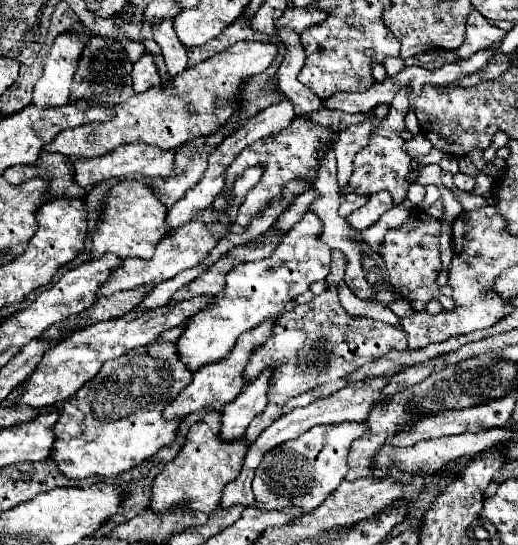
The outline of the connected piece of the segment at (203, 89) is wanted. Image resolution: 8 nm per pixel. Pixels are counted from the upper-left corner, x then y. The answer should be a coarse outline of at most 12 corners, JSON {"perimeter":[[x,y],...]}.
{"perimeter":[[238,42],[44,149],[96,158],[214,134],[274,44]]}

